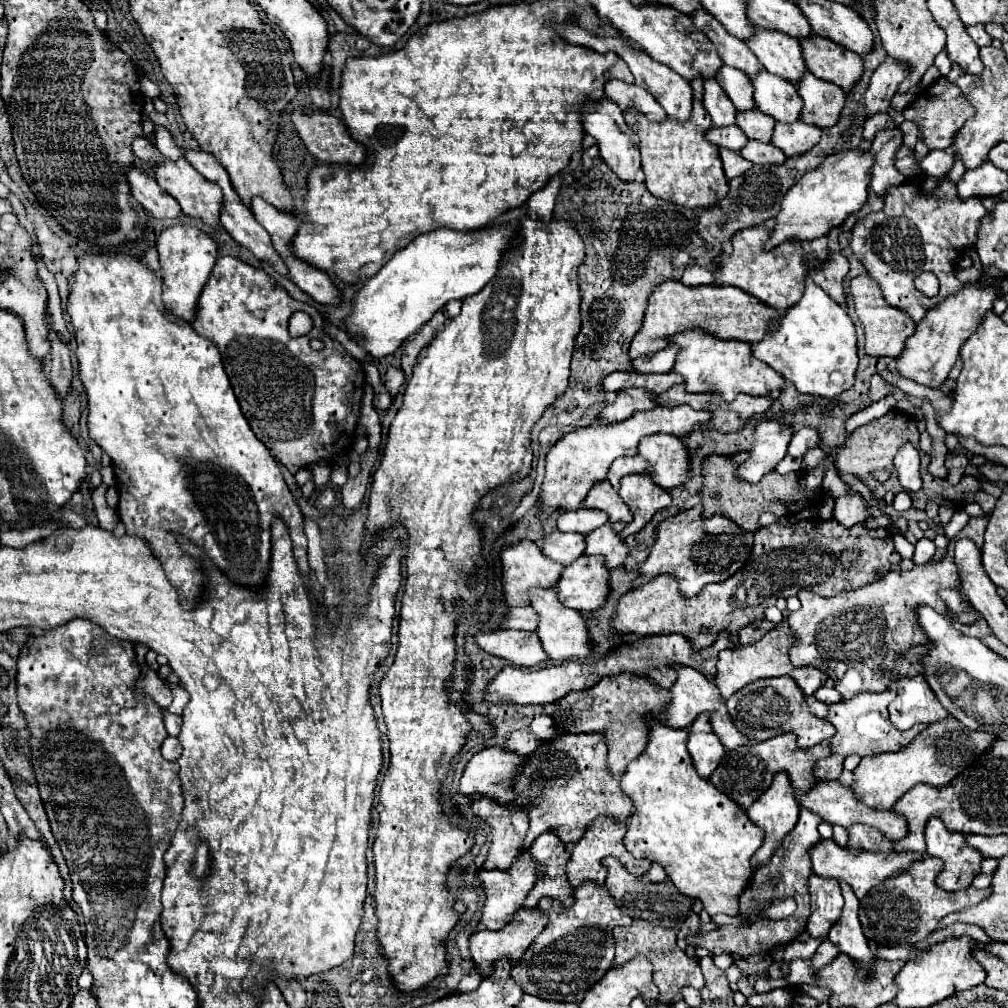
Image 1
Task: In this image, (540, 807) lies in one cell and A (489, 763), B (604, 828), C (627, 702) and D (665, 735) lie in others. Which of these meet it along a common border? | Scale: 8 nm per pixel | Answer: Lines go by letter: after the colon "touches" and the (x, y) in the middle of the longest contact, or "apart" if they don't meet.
A: touches (514, 778)
B: touches (595, 819)
C: touches (604, 743)
D: touches (628, 797)

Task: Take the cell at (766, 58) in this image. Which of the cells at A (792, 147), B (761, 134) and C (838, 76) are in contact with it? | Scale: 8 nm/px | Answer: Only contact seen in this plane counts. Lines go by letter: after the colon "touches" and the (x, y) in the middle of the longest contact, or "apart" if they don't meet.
A: apart
B: apart
C: touches (801, 55)

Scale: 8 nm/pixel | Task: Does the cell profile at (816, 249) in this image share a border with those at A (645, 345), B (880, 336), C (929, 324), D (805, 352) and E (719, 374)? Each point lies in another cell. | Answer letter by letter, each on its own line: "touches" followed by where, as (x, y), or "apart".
A: touches (749, 294)
B: apart
C: apart
D: touches (800, 296)
E: apart

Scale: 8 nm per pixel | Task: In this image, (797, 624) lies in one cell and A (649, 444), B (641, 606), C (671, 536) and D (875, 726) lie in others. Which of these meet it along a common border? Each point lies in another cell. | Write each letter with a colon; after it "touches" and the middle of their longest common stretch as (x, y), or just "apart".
A: apart
B: touches (844, 590)
C: apart
D: touches (866, 691)

